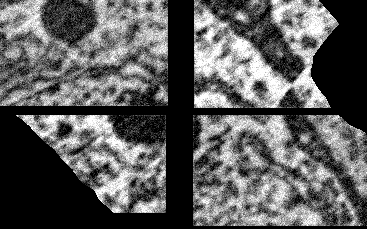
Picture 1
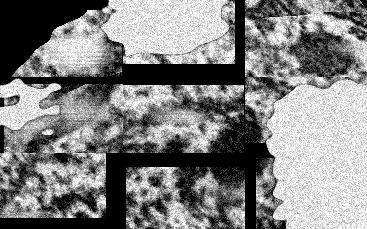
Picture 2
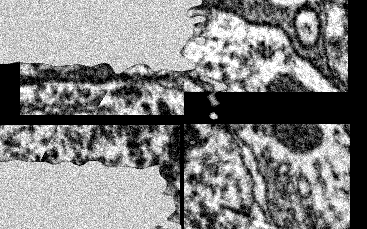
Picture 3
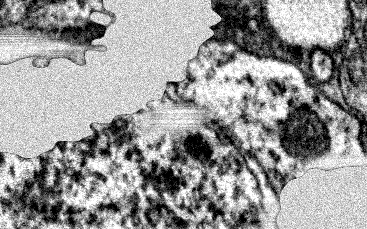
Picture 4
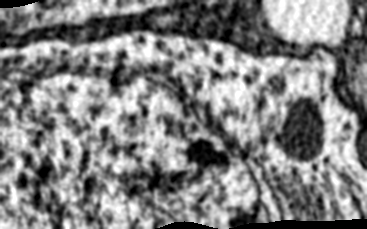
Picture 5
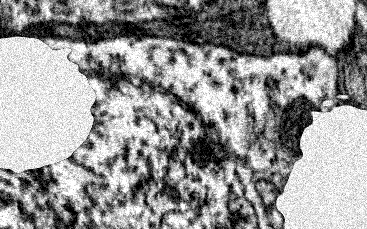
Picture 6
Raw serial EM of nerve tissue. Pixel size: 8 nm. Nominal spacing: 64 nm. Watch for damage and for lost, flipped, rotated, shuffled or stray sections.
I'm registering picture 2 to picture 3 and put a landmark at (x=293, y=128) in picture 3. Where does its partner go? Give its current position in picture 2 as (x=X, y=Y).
(x=318, y=54)

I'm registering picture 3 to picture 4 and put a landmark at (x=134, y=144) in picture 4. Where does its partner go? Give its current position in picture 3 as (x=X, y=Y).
(x=140, y=137)

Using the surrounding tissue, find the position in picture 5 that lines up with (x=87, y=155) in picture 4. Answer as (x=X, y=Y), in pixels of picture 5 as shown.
(x=85, y=156)

